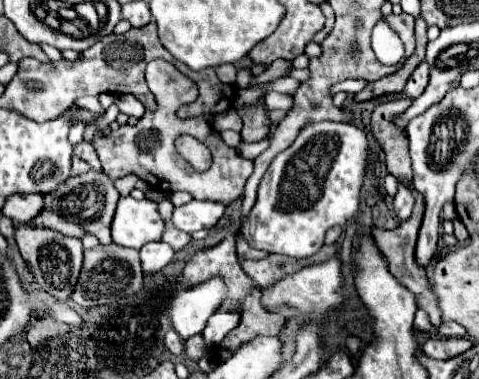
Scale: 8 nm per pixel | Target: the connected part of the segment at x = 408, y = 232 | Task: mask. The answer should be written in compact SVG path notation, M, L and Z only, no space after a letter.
M415 193L413 215L411 215L411 219L407 219L407 223L401 223L401 225L399 225L397 229L393 229L393 231L381 231L381 229L375 229L373 224L370 229L373 233L373 237L375 237L375 241L377 241L377 245L381 247L383 255L389 259L389 269L393 271L395 279L397 279L401 285L405 285L405 287L415 295L417 307L425 309L425 311L429 313L431 323L439 327L439 325L441 325L441 309L439 309L439 305L437 305L437 297L435 297L431 285L429 285L429 281L427 281L425 269L421 269L421 267L415 263L415 239L417 239L417 231L419 231L419 227L421 227L423 211L425 211L425 199L423 199L423 195Z

